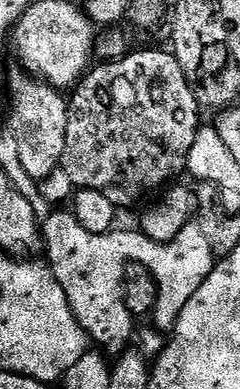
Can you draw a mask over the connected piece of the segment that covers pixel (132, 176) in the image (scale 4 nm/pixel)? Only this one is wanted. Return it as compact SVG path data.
M131 50L125 59L99 62L97 66L95 66L93 70L91 70L89 74L83 78L82 82L79 83L78 86L73 90L73 93L68 99L68 106L70 109L70 112L68 113L68 141L66 142L66 148L64 149L61 170L63 172L66 171L67 177L75 183L75 188L83 191L104 193L104 197L108 197L108 201L112 201L114 208L122 209L122 207L130 207L133 205L133 203L140 202L145 195L150 195L153 193L153 191L159 190L158 192L161 192L163 188L165 188L167 185L173 184L175 180L177 180L174 179L177 177L177 175L185 176L187 174L189 153L192 150L193 142L196 141L197 133L200 128L200 122L198 122L200 106L196 97L194 96L193 89L189 85L188 77L185 76L184 70L182 70L180 67L177 57L169 50Z

